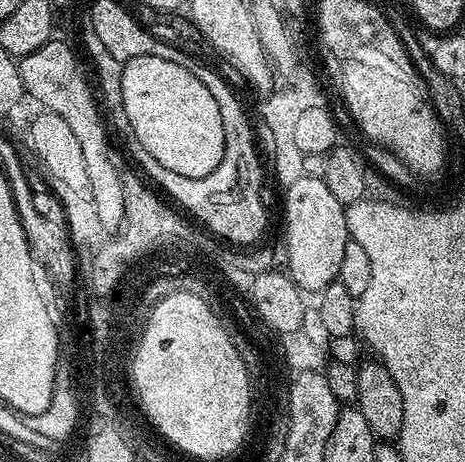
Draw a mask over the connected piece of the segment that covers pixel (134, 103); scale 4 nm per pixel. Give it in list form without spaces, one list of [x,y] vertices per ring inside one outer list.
[[[152,55],[125,62],[122,67],[124,111],[128,115],[128,123],[132,123],[138,145],[144,147],[156,163],[164,163],[164,167],[168,167],[168,171],[176,171],[176,175],[200,179],[212,175],[212,171],[220,167],[220,159],[224,155],[222,106],[198,78],[197,72],[186,68],[183,63],[168,63],[168,59],[156,59]]]

